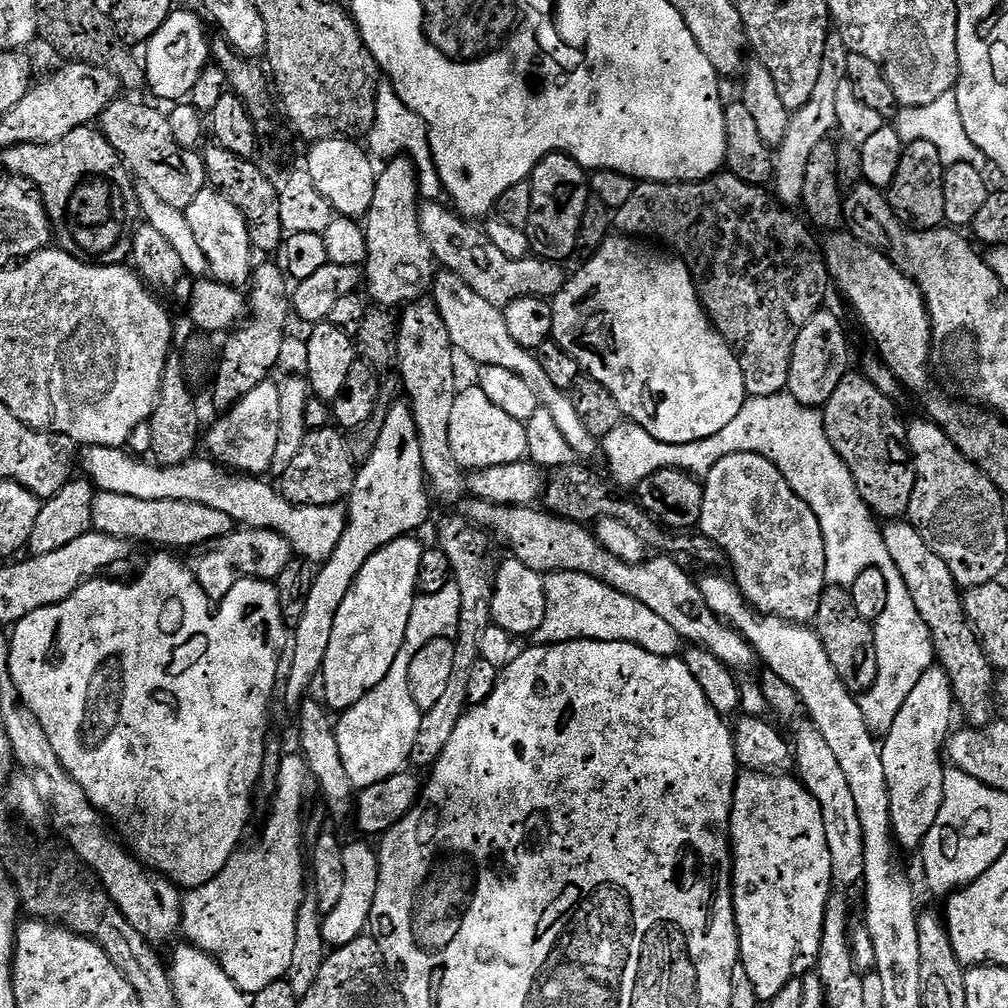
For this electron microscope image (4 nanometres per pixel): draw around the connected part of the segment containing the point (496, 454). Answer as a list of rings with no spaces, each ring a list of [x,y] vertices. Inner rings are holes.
[[[472,386],[459,393],[454,402],[454,414],[450,414],[450,446],[454,446],[454,456],[458,458],[460,467],[465,470],[475,470],[478,468],[489,468],[490,466],[502,466],[506,462],[518,462],[519,460],[525,459],[529,455],[528,449],[528,430],[523,420],[515,420],[506,410],[502,410],[502,406],[496,406],[494,402],[486,396],[479,386]]]

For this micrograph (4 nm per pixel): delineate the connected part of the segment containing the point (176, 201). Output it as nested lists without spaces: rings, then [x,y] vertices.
[[[123,100],[106,106],[98,121],[99,131],[123,156],[129,169],[156,191],[162,202],[170,202],[170,206],[187,210],[190,202],[194,202],[194,198],[198,198],[198,194],[205,191],[208,184],[203,155],[195,147],[188,148],[179,144],[164,112],[160,113],[148,104]]]

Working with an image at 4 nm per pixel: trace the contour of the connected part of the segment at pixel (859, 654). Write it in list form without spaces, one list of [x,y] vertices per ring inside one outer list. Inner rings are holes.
[[[830,584],[825,587],[814,621],[814,630],[819,634],[820,641],[826,647],[826,654],[845,686],[854,694],[867,692],[878,674],[875,627],[871,621],[861,616],[851,591],[845,585]]]

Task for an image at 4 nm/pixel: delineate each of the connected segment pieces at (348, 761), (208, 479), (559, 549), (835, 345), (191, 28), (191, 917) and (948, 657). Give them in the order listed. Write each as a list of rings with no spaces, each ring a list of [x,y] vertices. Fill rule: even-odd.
[[[448,582],[437,592],[417,595],[410,610],[410,622],[402,650],[394,658],[394,666],[378,686],[374,686],[354,706],[343,709],[335,721],[338,750],[342,764],[356,790],[382,782],[394,774],[405,771],[411,761],[414,742],[418,738],[422,710],[410,688],[410,662],[426,642],[439,640],[455,633],[462,610],[462,594],[455,582]]]
[[[87,445],[80,456],[81,469],[85,477],[103,492],[112,492],[134,496],[142,500],[176,499],[205,504],[216,510],[222,510],[237,525],[245,528],[272,528],[281,532],[292,543],[292,551],[297,557],[303,557],[313,562],[329,560],[342,538],[348,525],[348,513],[339,503],[330,505],[294,504],[277,489],[271,488],[264,478],[257,478],[252,474],[241,474],[236,470],[229,470],[211,458],[193,458],[184,464],[161,465],[156,462],[146,462],[143,457],[134,455],[124,448]]]
[[[468,498],[464,502],[465,517],[468,515],[474,523],[489,528],[496,536],[504,536],[505,542],[512,547],[511,555],[526,562],[526,566],[530,566],[535,572],[585,572],[619,592],[635,596],[659,616],[666,618],[666,622],[670,622],[678,630],[681,641],[703,646],[707,651],[713,652],[727,668],[752,668],[758,662],[756,649],[748,643],[747,638],[741,636],[731,624],[716,616],[714,610],[710,610],[699,583],[695,579],[692,581],[691,574],[680,565],[683,563],[679,559],[668,554],[656,554],[653,555],[653,560],[651,557],[641,564],[629,564],[604,548],[596,539],[595,531],[588,529],[587,532],[583,523],[536,506],[497,504],[477,498]]]
[[[828,306],[821,307],[819,312],[802,326],[802,334],[798,334],[798,342],[794,342],[794,354],[790,362],[790,378],[788,379],[787,391],[795,397],[800,404],[807,405],[808,408],[819,409],[838,390],[838,382],[848,375],[850,365],[848,365],[848,332],[844,329],[844,324],[840,321],[840,316],[836,312],[831,312]]]
[[[174,10],[170,18],[148,39],[148,43],[142,52],[142,63],[147,85],[154,95],[160,100],[172,100],[180,102],[184,96],[200,80],[208,60],[210,64],[210,39],[204,33],[204,24],[192,12],[180,12]],[[145,51],[145,52],[144,52]],[[144,52],[144,56],[143,56]]]
[[[285,755],[280,762],[280,769],[276,775],[276,787],[272,800],[272,813],[268,816],[268,821],[264,824],[264,833],[260,836],[260,841],[253,848],[247,846],[241,847],[228,860],[227,866],[222,869],[210,882],[200,884],[196,888],[187,889],[186,895],[182,900],[182,928],[188,934],[188,937],[195,945],[203,948],[211,956],[215,956],[224,967],[224,972],[228,977],[240,987],[241,992],[245,994],[255,994],[261,992],[263,988],[268,986],[274,980],[281,980],[287,977],[288,967],[290,966],[290,958],[294,958],[294,928],[298,926],[298,910],[302,906],[306,895],[304,889],[304,868],[306,872],[306,844],[304,848],[304,803],[308,800],[308,787],[313,787],[314,779],[311,770],[308,768],[308,763],[303,755],[297,756]]]
[[[907,519],[889,520],[883,525],[882,531],[886,550],[890,550],[890,558],[894,558],[894,566],[900,570],[914,604],[930,630],[936,660],[946,669],[952,682],[952,694],[959,711],[960,708],[964,711],[968,719],[965,721],[969,725],[983,726],[989,723],[994,716],[994,689],[998,676],[964,612],[962,589],[956,583],[954,574],[950,574],[950,566],[946,566],[946,562],[934,554],[926,538],[922,538],[920,529]]]

